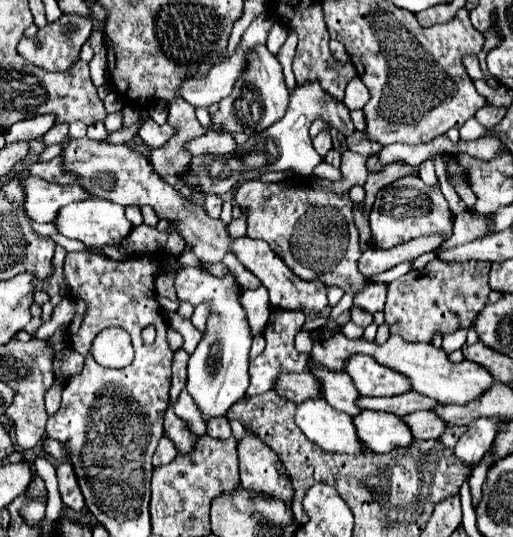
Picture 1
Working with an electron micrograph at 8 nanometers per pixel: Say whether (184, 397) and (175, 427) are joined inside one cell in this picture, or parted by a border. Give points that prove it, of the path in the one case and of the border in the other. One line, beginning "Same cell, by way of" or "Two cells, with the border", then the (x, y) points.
Two cells, with the border (172, 408), (176, 415), (183, 419), (189, 426), (189, 429), (197, 436)

